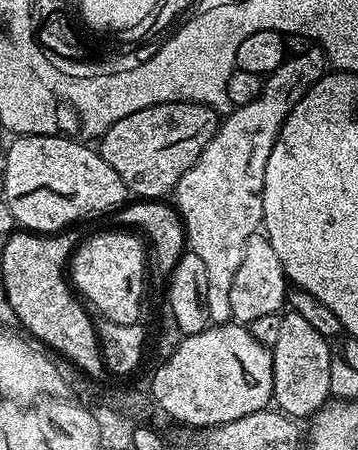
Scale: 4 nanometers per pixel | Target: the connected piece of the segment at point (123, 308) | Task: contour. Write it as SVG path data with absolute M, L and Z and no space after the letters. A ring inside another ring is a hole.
M105 231L102 235L91 236L78 247L76 244L71 255L71 283L76 294L90 308L93 306L96 314L111 317L111 321L116 321L118 325L131 325L142 318L146 244L136 234L133 235L125 231Z

